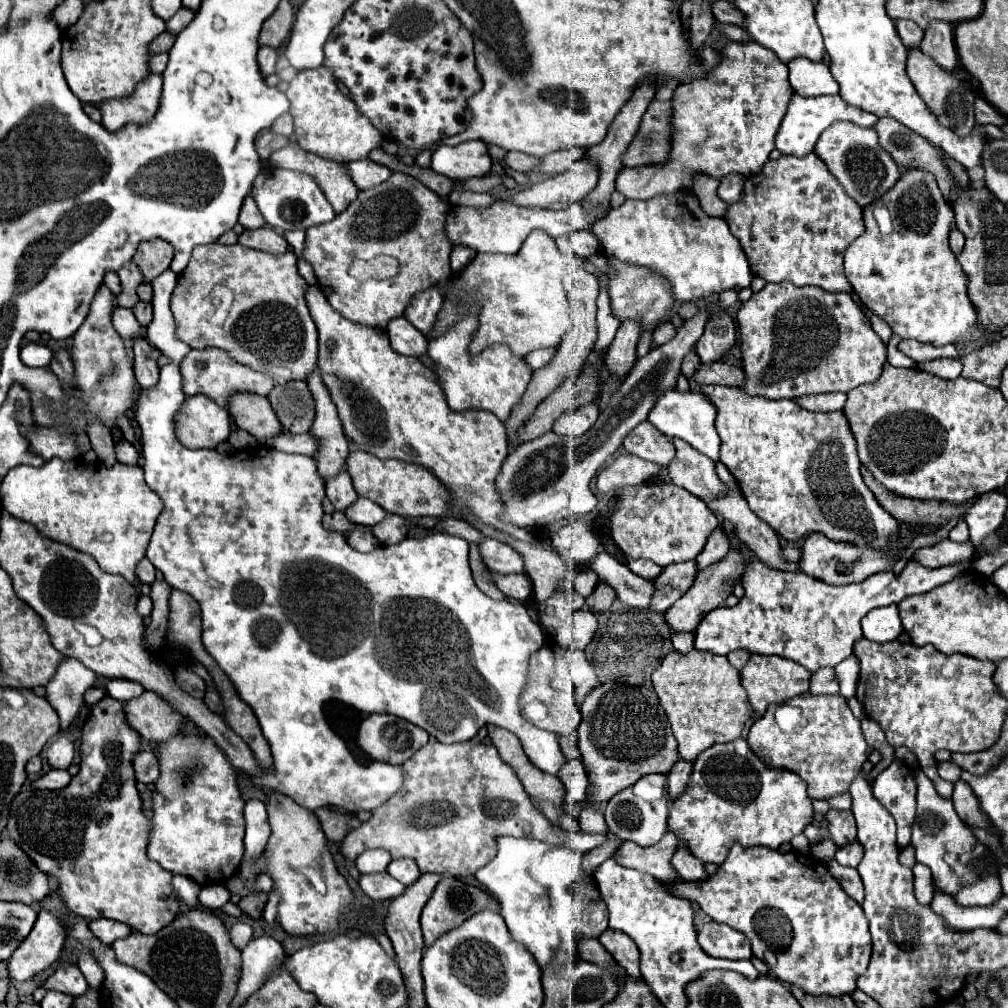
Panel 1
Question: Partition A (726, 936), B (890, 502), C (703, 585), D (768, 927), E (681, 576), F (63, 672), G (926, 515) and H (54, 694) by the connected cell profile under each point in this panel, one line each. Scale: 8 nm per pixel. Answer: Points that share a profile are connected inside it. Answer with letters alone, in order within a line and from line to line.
A
B G
C
D
E
F H

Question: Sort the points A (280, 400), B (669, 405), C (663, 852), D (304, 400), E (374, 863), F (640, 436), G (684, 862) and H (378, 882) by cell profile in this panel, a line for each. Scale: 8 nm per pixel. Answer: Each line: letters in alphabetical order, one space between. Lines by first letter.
A D
B
C
E
F
G
H

